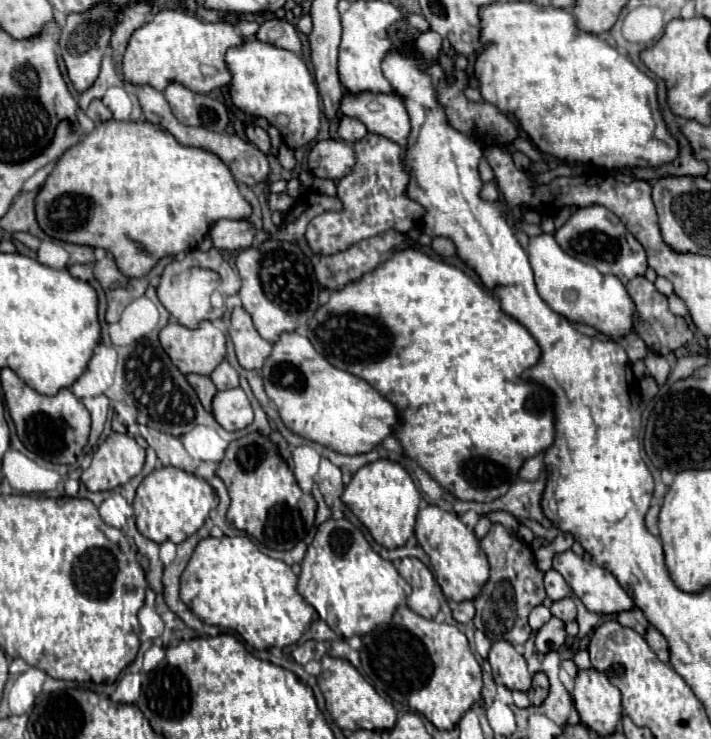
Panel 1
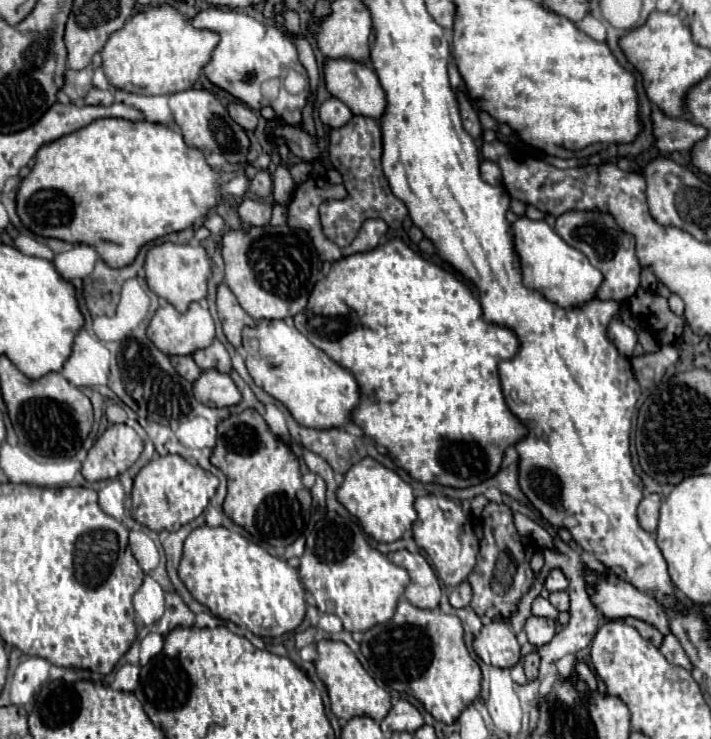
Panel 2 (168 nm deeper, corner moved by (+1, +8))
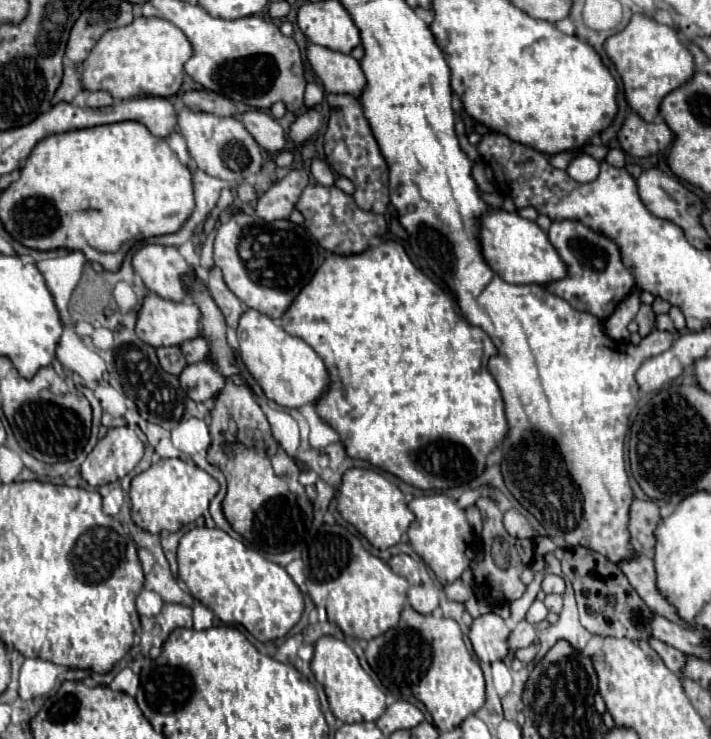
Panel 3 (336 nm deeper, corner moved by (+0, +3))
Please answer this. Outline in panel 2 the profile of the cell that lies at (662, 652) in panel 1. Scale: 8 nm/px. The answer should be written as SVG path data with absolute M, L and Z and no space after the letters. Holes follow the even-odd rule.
M667 633L667 635L663 637L663 641L661 641L661 645L659 645L659 651L665 655L665 659L667 659L669 663L675 663L675 665L685 667L685 669L691 671L691 663L689 663L689 659L687 659L687 655L685 655L685 649L681 647L679 639L677 639L673 633Z

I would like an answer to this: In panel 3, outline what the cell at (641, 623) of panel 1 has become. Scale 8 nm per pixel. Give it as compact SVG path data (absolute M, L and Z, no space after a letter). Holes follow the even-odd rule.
M650 638L648 644L658 652L658 656L664 660L664 664L666 664L672 672L678 674L678 672L684 668L684 658L686 658L686 656L684 656L680 650L672 648L672 646L668 646L668 644L660 642L660 640L654 640L654 638Z

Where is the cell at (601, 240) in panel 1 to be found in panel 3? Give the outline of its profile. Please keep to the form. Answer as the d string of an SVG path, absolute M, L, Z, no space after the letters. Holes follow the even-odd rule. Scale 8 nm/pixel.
M576 220L552 222L548 230L548 240L566 262L568 282L550 282L544 288L550 294L564 298L574 310L588 312L600 320L610 318L616 306L634 290L632 272L622 264L618 246L604 234L598 234Z

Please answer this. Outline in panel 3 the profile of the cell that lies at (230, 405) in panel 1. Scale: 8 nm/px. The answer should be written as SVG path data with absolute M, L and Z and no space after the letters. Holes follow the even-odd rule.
M208 362L188 364L180 372L178 380L180 380L180 388L196 402L210 400L224 386L224 378Z

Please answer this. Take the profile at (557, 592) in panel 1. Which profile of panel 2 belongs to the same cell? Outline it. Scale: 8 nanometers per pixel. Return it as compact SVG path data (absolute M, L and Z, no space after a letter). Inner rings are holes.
M553 569L553 571L547 575L547 579L545 579L545 589L547 589L549 593L567 589L567 579L565 579L565 575L563 575L561 569Z

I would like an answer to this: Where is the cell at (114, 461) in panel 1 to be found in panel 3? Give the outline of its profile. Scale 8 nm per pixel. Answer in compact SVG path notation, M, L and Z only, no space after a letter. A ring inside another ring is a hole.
M112 428L82 462L82 478L92 486L118 482L144 456L144 444L130 428Z

